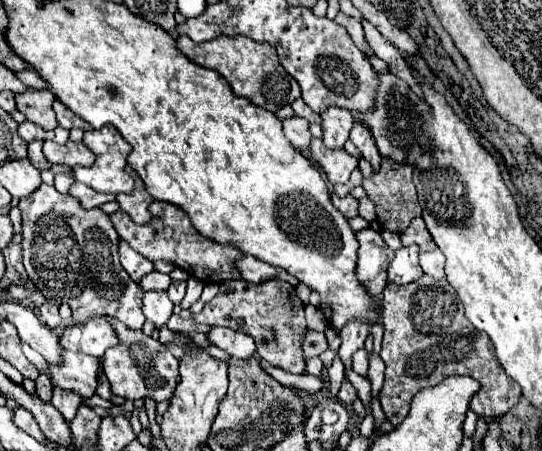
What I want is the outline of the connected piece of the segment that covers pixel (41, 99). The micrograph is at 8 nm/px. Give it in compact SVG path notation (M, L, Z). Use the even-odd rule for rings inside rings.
M27 89L25 93L17 93L17 109L27 117L27 121L43 127L45 131L51 131L57 127L55 111L51 109L53 103L53 93L51 91L35 91Z

